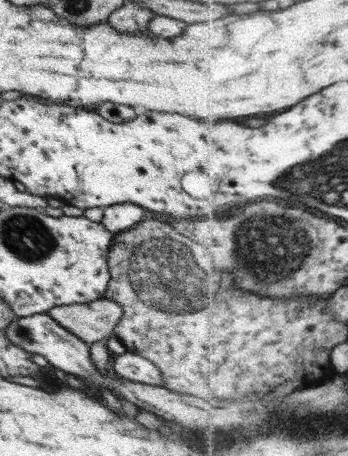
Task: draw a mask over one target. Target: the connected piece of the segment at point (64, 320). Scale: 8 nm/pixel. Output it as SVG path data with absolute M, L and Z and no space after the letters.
M107 299L86 304L54 307L47 312L60 326L75 334L88 345L108 339L122 318L122 305Z

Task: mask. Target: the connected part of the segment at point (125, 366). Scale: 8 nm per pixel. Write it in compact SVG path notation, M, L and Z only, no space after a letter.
M126 351L121 355L113 355L114 370L126 381L148 384L151 386L164 386L161 372L156 365L143 356L136 356L133 352Z

